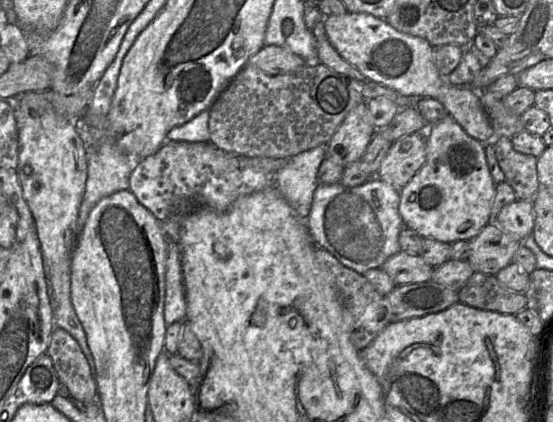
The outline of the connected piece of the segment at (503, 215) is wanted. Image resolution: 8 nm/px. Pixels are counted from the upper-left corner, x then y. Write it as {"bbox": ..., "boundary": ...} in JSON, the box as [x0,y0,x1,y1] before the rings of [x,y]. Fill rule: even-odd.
{"bbox":[494,200,534,241],"boundary":[[[516,200],[505,205],[494,220],[505,232],[523,241],[532,234],[534,210],[531,200]]]}

